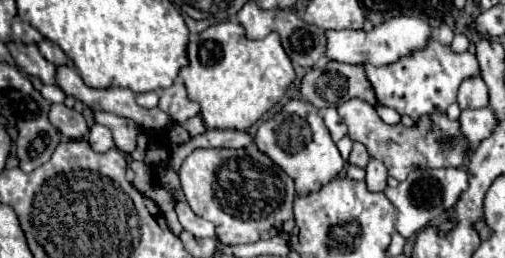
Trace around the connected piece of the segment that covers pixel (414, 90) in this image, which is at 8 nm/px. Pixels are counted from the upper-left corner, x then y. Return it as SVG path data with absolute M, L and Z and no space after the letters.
M428 39L422 51L400 57L396 63L374 67L364 63L366 79L370 81L376 99L380 105L396 109L400 115L408 115L418 121L422 115L446 113L446 109L456 101L456 91L462 81L470 77L480 77L480 65L474 53L454 53L448 45L442 45L436 39Z

